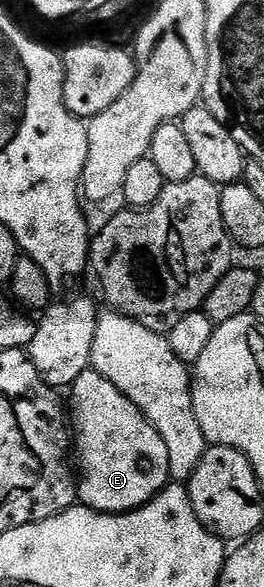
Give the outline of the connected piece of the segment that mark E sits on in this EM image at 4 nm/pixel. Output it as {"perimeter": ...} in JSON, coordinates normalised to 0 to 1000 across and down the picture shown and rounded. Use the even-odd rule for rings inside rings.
{"perimeter":[[[345,625],[322,629],[314,639],[299,639],[299,646],[284,646],[258,670],[254,690],[269,698],[269,731],[284,739],[284,785],[299,794],[292,843],[303,859],[326,867],[356,867],[367,874],[455,877],[580,852],[644,818],[633,758],[614,743],[587,734],[527,697],[470,676],[451,659],[436,659],[436,652],[390,646],[390,639],[375,639]]]}

